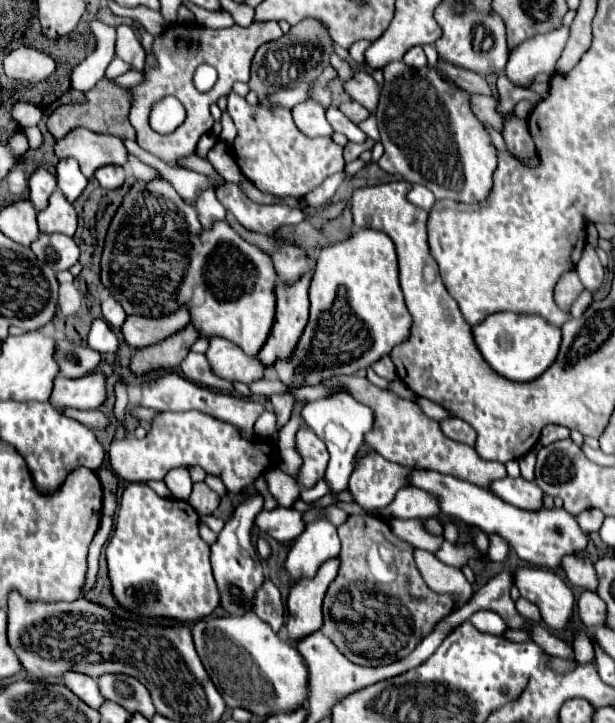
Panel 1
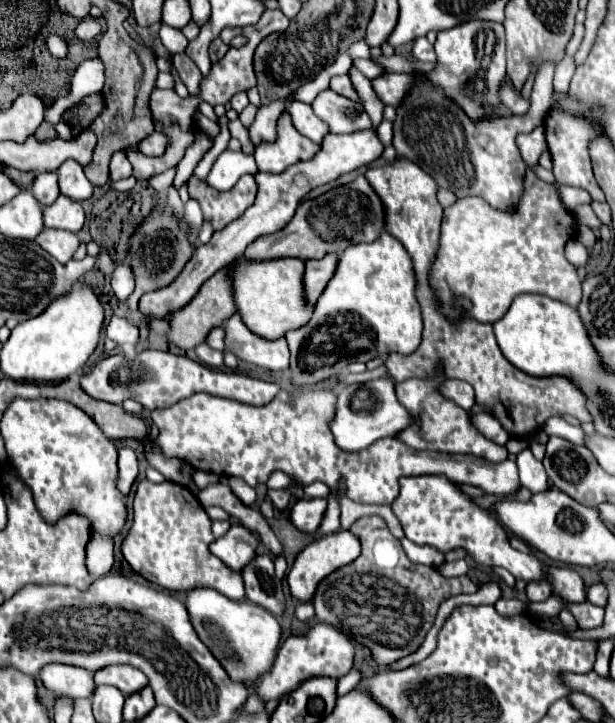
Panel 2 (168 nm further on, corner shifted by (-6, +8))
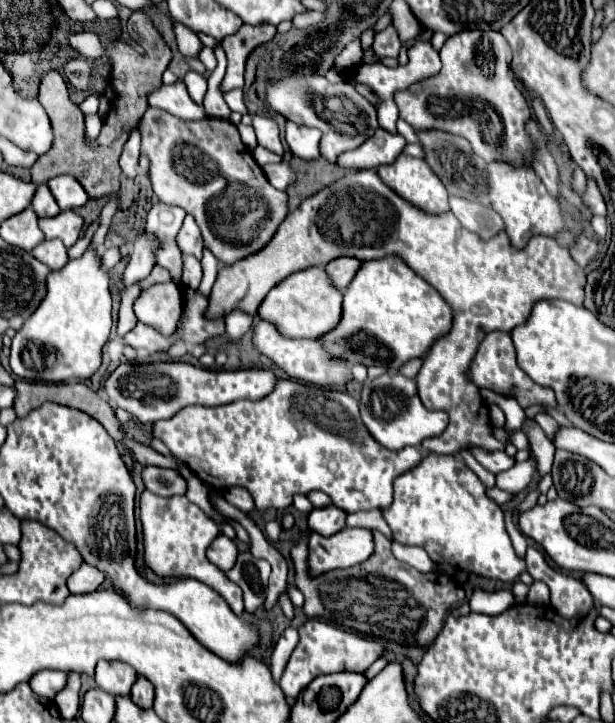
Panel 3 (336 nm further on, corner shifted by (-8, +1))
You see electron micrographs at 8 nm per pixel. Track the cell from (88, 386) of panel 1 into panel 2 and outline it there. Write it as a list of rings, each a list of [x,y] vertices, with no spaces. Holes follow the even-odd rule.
[[[144,350],[144,352],[138,352],[138,356],[134,356],[134,358],[126,358],[120,354],[108,356],[108,358],[100,360],[100,364],[96,364],[90,374],[80,376],[80,386],[88,396],[92,396],[96,400],[104,400],[110,404],[122,404],[126,398],[132,398],[148,410],[172,406],[198,392],[238,400],[238,402],[250,404],[250,406],[264,406],[280,390],[276,384],[254,380],[254,378],[238,374],[238,372],[218,372],[218,370],[202,366],[186,356],[176,356],[176,354],[160,352],[160,350]]]

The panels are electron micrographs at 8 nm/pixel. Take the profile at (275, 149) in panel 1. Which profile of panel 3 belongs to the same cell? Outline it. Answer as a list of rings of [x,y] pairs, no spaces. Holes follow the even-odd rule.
[[[220,89],[220,93],[222,93],[224,101],[228,103],[228,107],[230,107],[232,111],[240,111],[242,115],[246,113],[244,99],[242,99],[242,91],[240,91],[240,89],[232,89],[232,91],[222,91],[222,89]]]

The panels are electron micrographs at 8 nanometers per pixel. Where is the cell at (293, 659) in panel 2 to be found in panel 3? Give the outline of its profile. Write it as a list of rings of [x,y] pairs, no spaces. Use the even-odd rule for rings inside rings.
[[[308,619],[298,631],[300,631],[300,643],[290,655],[280,679],[280,687],[286,693],[286,697],[298,697],[300,691],[304,691],[304,687],[308,687],[318,675],[336,673],[336,671],[364,673],[378,657],[384,655],[384,643],[380,639],[366,637],[356,631],[338,629],[320,619]]]

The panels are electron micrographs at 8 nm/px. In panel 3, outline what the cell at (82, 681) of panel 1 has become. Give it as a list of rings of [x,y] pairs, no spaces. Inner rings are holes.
[[[42,669],[30,677],[28,685],[36,695],[46,697],[46,699],[54,699],[54,695],[58,691],[62,691],[66,685],[66,673],[54,671],[54,669]]]

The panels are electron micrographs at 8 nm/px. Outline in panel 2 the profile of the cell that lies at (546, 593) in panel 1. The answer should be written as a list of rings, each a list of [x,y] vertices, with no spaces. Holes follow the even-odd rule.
[[[410,476],[400,480],[400,496],[392,502],[392,510],[402,522],[406,538],[416,544],[432,544],[434,548],[448,552],[452,548],[466,548],[468,556],[472,556],[478,564],[484,566],[502,566],[516,580],[540,582],[546,580],[544,564],[532,556],[514,550],[508,544],[508,534],[496,520],[494,512],[482,510],[470,502],[466,494],[458,490],[458,486],[444,476]]]

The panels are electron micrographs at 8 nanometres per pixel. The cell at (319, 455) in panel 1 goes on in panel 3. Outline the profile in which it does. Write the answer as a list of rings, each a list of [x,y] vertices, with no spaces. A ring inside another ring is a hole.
[[[276,379],[272,393],[258,401],[234,401],[220,407],[186,407],[168,421],[156,421],[152,425],[152,437],[160,439],[206,485],[220,491],[236,485],[248,489],[258,511],[284,511],[292,505],[296,493],[308,495],[310,491],[324,491],[332,497],[336,507],[348,513],[384,509],[392,503],[392,481],[396,475],[412,469],[422,459],[422,451],[416,447],[404,447],[400,451],[382,447],[368,433],[360,419],[358,401],[348,393],[290,379]]]

